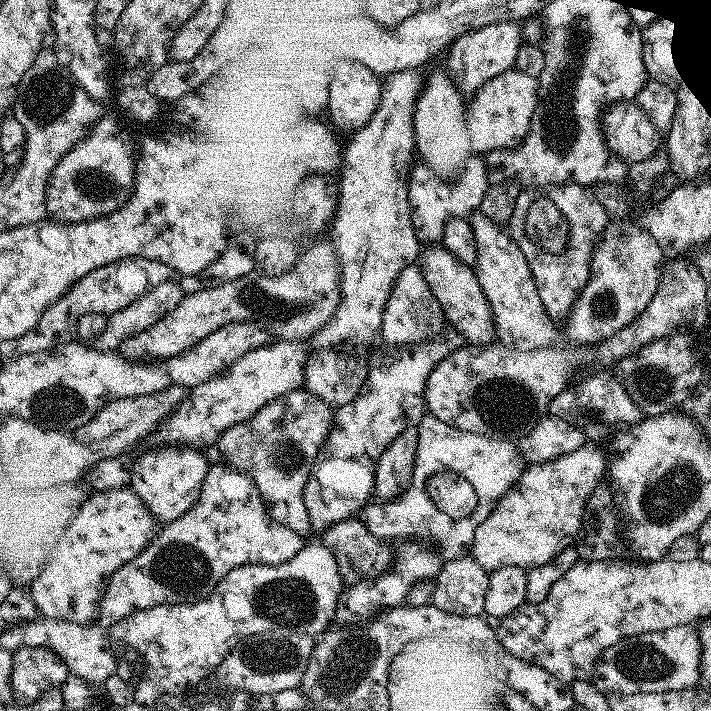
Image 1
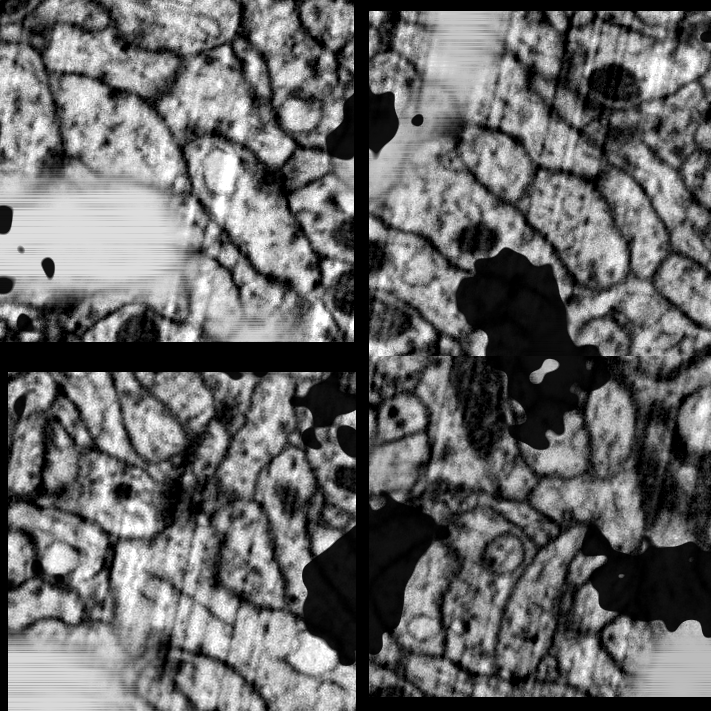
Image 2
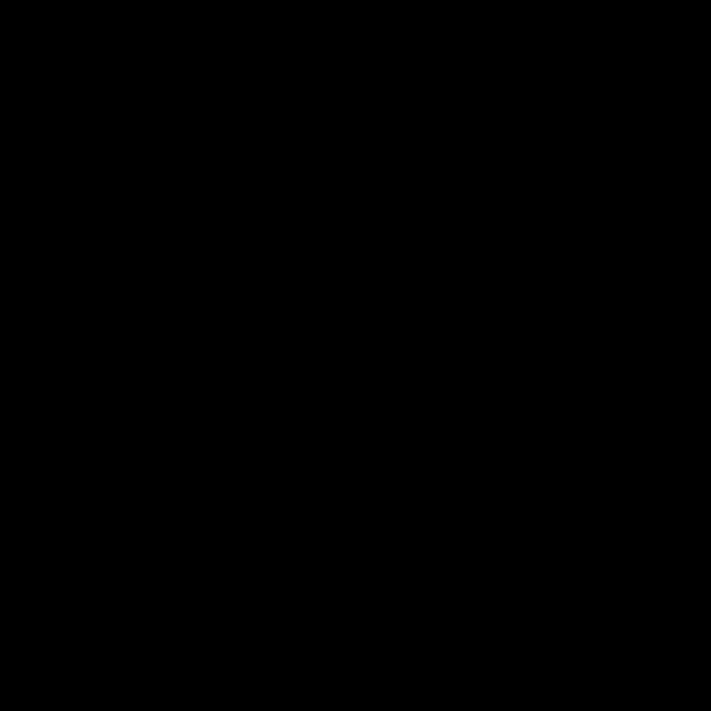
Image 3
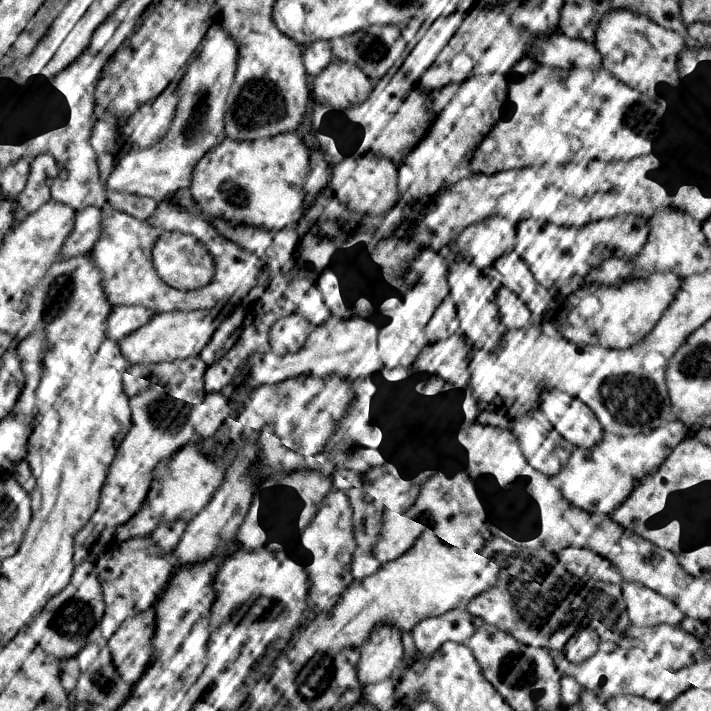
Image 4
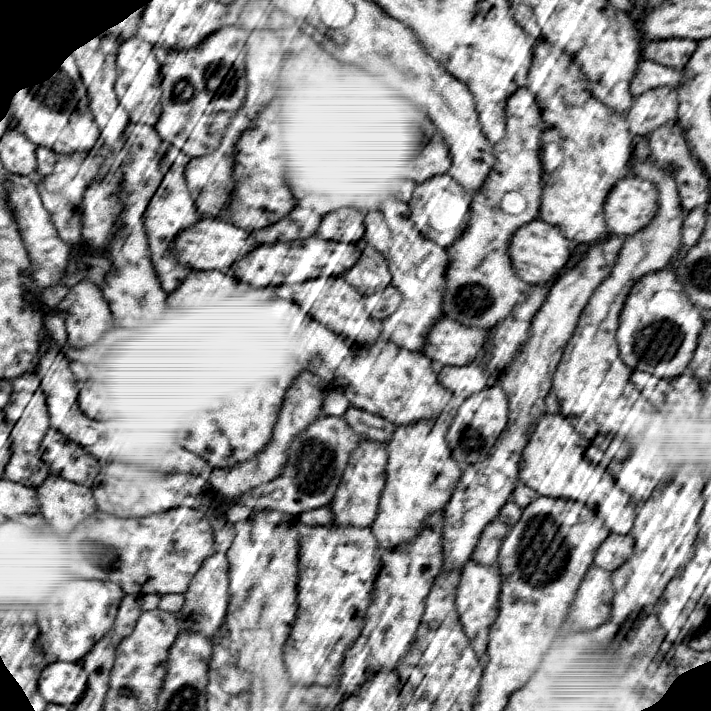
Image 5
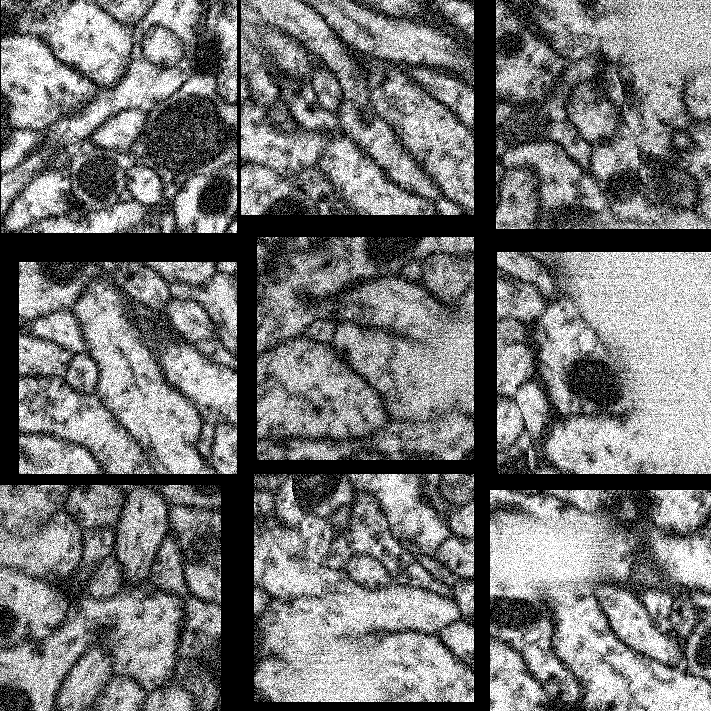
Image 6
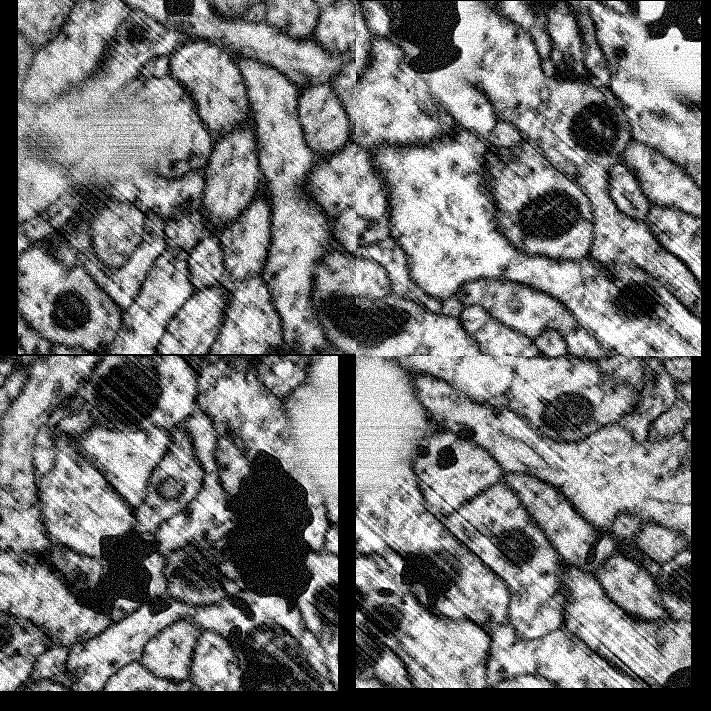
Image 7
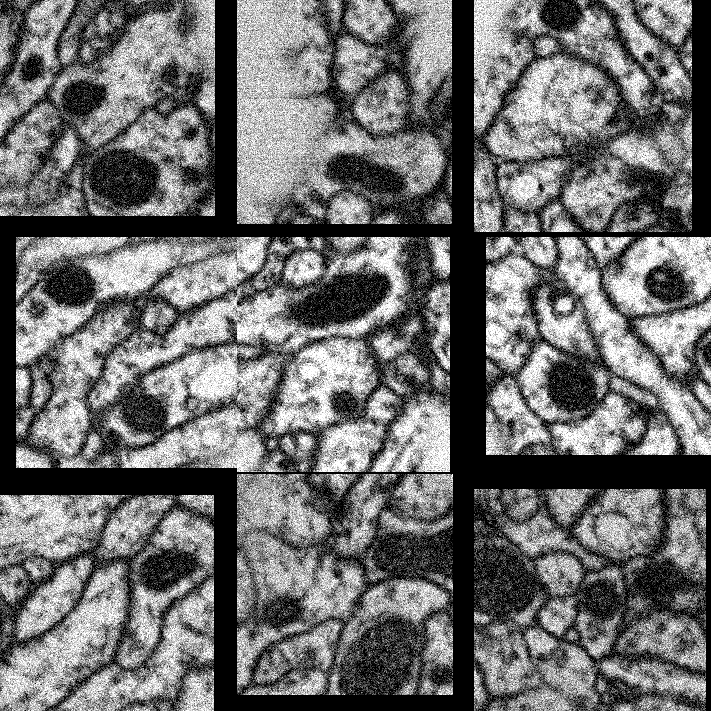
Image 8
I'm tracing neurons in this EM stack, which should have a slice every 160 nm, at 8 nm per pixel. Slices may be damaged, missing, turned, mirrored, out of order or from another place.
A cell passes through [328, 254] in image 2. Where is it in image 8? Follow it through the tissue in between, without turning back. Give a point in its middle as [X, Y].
[297, 589]

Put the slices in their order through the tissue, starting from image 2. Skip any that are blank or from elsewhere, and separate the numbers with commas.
2, 1, 7, 8, 6, 4, 5

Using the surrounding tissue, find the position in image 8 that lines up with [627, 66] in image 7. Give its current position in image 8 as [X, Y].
[41, 34]

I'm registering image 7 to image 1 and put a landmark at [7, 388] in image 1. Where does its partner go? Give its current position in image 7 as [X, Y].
[623, 399]

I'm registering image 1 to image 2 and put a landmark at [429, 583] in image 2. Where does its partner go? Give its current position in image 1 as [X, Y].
[604, 255]

